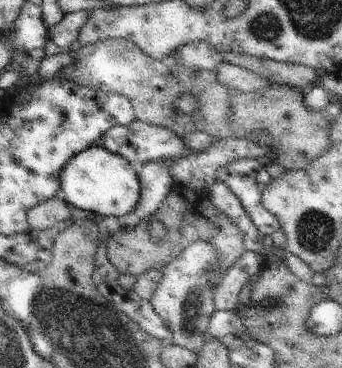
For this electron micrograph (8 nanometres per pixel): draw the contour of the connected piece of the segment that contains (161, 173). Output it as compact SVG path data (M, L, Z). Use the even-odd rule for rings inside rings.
M153 160L137 167L137 175L141 187L140 202L130 215L119 219L120 229L136 227L146 217L157 212L158 207L172 191L171 167L166 167L162 160Z

